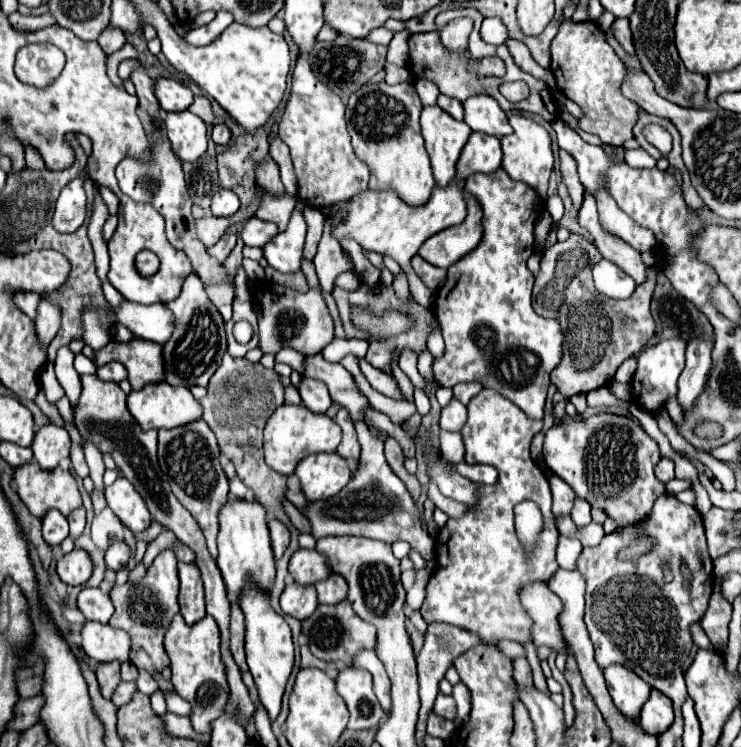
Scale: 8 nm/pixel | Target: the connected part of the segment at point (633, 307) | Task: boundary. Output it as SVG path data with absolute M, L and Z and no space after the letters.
M572 233L566 241L562 243L554 243L552 247L548 247L540 259L540 271L536 273L536 281L534 281L534 295L532 295L532 307L540 317L546 319L558 319L564 337L566 337L566 351L560 365L556 365L556 369L552 371L552 383L558 387L558 391L564 397L572 397L578 393L588 393L600 387L606 387L612 379L616 369L632 355L640 353L642 347L648 343L648 339L654 335L654 319L650 315L650 297L656 285L656 269L648 271L648 281L638 285L636 291L632 293L632 297L628 297L626 301L616 301L616 299L608 299L604 295L600 295L594 287L592 281L592 267L594 263L598 263L602 259L600 251L596 251L596 245L590 243L586 237Z

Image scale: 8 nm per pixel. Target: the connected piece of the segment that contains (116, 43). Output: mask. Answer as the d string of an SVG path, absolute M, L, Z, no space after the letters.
M108 25L106 31L100 33L97 42L107 55L111 55L121 49L127 40L122 31L116 31L116 27Z

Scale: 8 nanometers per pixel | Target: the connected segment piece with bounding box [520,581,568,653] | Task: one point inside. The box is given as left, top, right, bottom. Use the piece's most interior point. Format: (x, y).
(543, 607)

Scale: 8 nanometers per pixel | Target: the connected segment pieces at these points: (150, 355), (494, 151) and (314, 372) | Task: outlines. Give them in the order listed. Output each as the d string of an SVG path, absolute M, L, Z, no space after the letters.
M132 339L128 343L110 341L106 347L96 351L94 363L98 367L106 361L124 363L128 369L128 381L138 391L148 383L164 381L164 359L160 351L162 345L144 339Z
M472 133L456 163L456 177L464 181L474 173L494 173L502 163L500 139L484 133Z
M320 353L306 357L306 377L326 383L334 403L348 409L354 423L366 423L364 411L370 407L368 399L360 393L354 377L338 363L328 363Z

